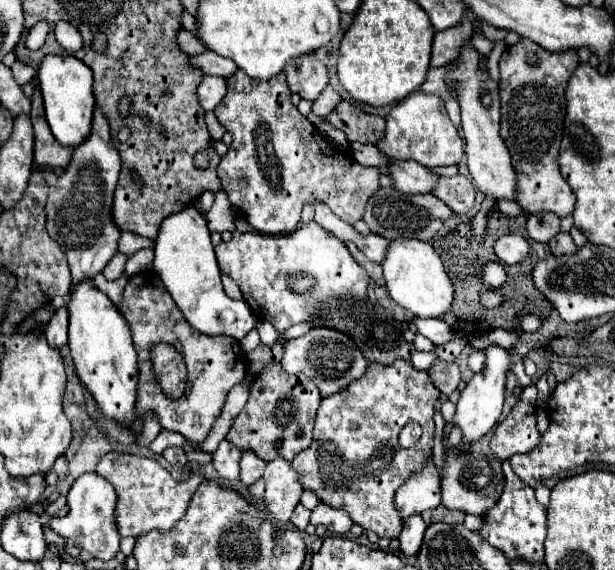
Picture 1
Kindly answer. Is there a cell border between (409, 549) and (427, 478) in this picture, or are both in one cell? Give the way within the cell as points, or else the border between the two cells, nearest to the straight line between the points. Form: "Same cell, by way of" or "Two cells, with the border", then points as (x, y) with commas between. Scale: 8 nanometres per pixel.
Two cells, with the border (403, 522), (405, 520), (408, 520), (411, 516), (417, 514), (421, 515)

